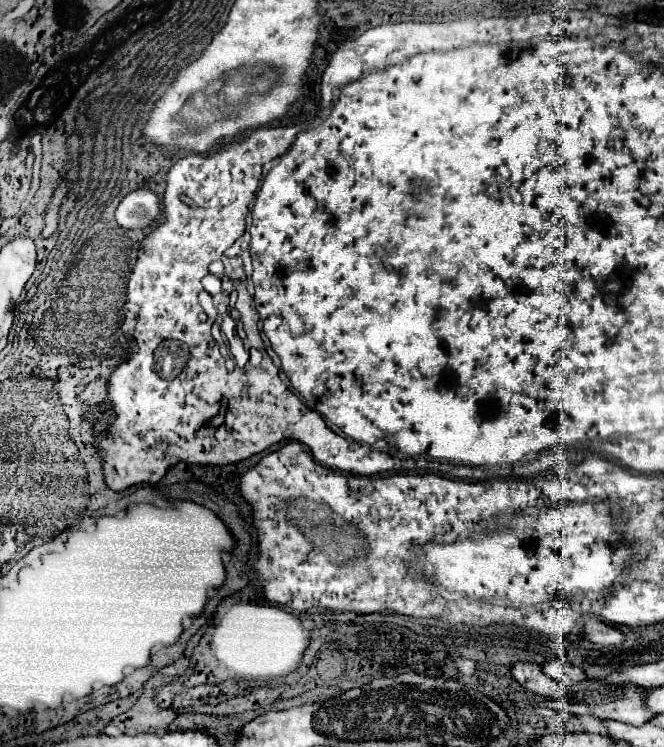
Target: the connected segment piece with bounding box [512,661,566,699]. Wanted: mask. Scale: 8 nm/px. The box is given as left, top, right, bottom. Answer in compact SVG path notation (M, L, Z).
M514 663L512 665L512 677L522 685L526 687L528 691L532 691L534 695L544 695L544 697L552 697L552 699L560 699L564 697L564 689L552 681L550 677L546 677L540 669L540 665L536 663Z

